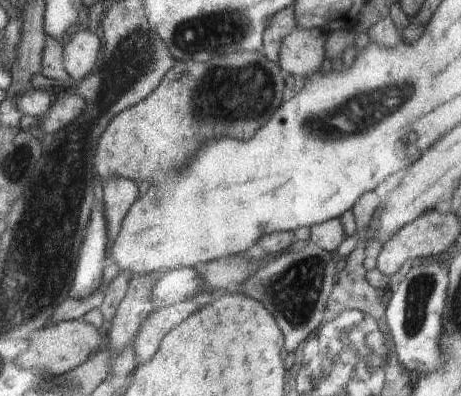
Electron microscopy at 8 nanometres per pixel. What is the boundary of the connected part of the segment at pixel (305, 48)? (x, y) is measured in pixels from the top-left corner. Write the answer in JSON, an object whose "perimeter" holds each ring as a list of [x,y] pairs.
{"perimeter":[[[295,26],[281,43],[278,62],[280,68],[299,78],[310,78],[321,70],[325,62],[327,32],[305,30]]]}

